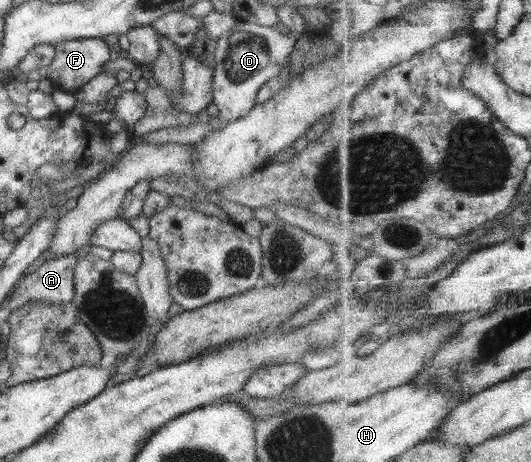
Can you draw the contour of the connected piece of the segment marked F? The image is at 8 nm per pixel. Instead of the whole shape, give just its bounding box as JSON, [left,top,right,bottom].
[42,38,109,92]

